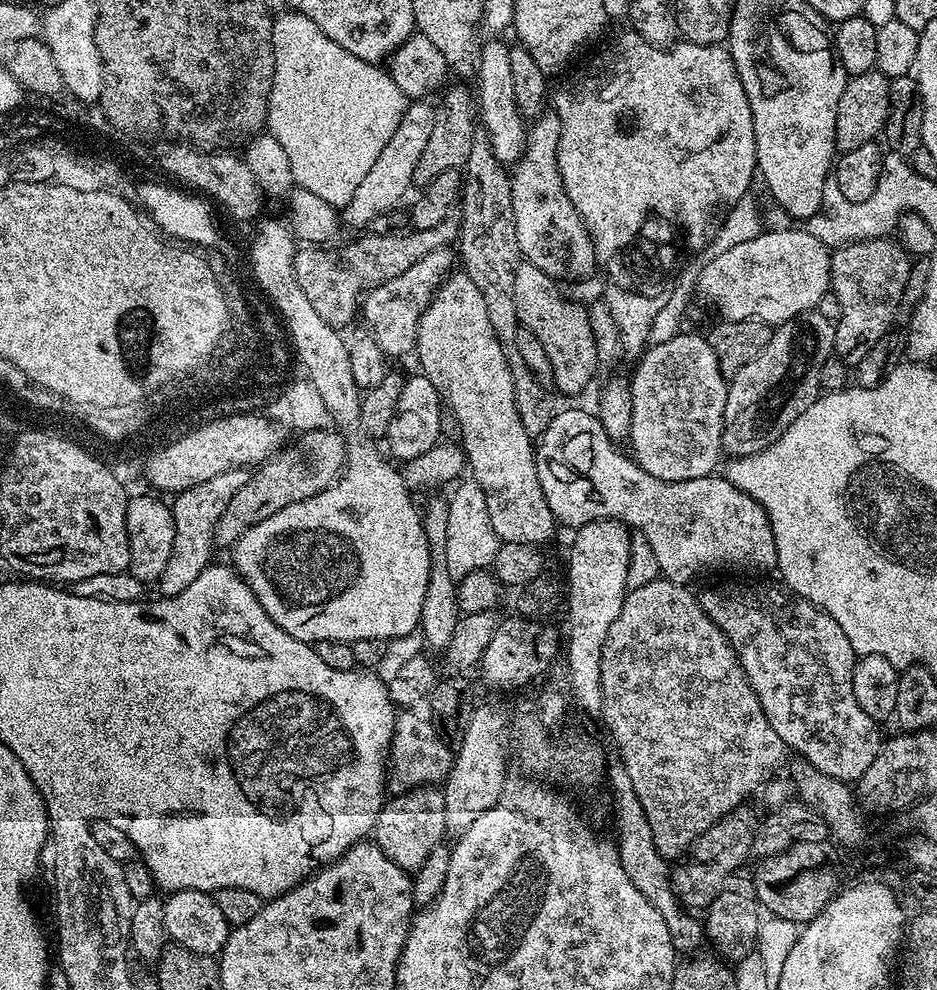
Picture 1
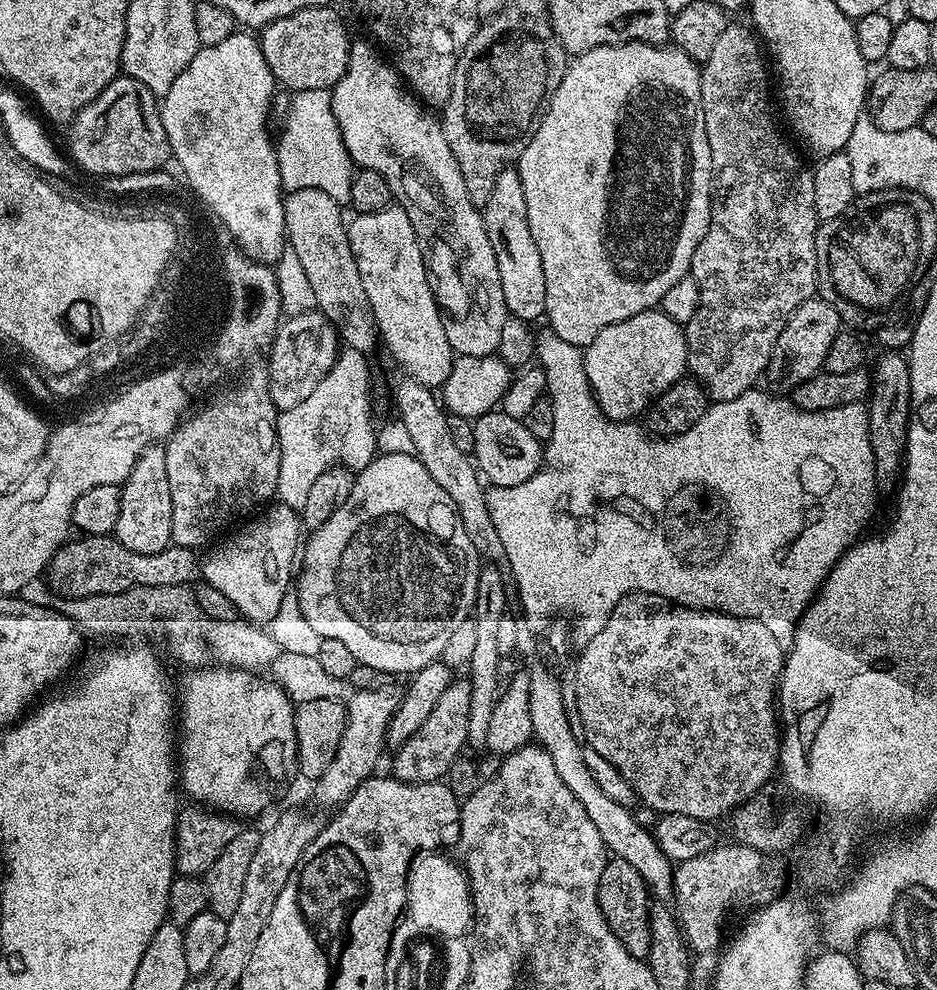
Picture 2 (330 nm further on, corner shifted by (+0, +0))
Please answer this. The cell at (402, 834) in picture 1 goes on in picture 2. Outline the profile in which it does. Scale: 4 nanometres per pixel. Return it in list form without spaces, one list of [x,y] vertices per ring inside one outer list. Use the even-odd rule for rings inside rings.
[[[453,679],[438,704],[426,717],[426,722],[406,738],[401,748],[395,749],[391,775],[407,784],[435,784],[447,777],[450,766],[465,751],[470,730],[471,679]]]

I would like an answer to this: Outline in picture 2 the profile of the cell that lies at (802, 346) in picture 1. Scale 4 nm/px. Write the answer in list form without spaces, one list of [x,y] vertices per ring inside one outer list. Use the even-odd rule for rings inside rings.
[[[813,298],[802,302],[794,314],[790,314],[788,324],[778,334],[778,342],[774,346],[774,354],[768,363],[766,380],[777,384],[780,388],[791,390],[806,382],[824,367],[824,359],[835,336],[842,331],[842,321],[838,310],[830,302]]]

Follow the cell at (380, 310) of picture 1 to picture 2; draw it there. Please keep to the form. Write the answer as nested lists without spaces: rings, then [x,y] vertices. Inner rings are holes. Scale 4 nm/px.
[[[320,311],[289,315],[277,328],[266,352],[266,379],[270,398],[277,410],[283,413],[298,406],[298,402],[305,398],[310,398],[310,390],[314,390],[314,386],[326,378],[341,348],[342,341],[337,336],[335,326]]]

